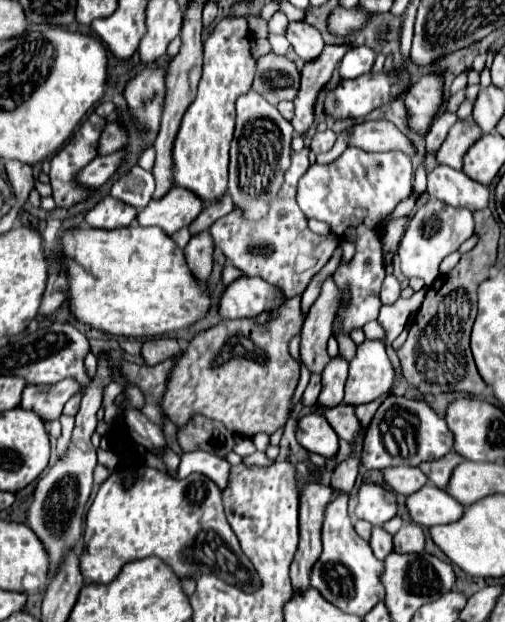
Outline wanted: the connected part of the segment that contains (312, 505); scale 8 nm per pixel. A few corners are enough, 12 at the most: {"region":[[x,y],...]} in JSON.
{"region":[[321,482],[301,490],[295,592],[307,590],[321,556],[321,526],[333,492]]}

